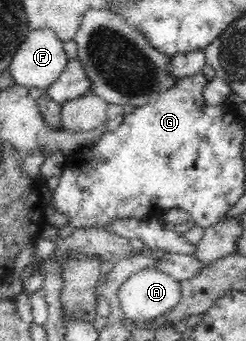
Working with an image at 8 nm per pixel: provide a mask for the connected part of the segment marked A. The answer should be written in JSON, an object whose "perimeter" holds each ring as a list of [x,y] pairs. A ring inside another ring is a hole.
{"perimeter":[[[148,267],[130,275],[118,296],[126,318],[146,322],[168,313],[182,299],[182,288],[167,272]]]}

